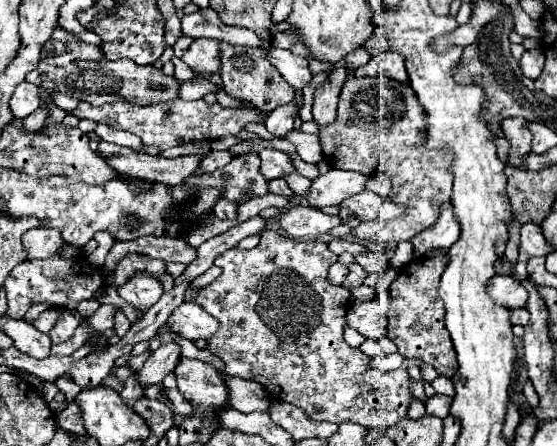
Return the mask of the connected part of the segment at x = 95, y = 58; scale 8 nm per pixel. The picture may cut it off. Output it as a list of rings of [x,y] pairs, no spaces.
[[[56,23],[52,39],[66,41],[66,53],[60,57],[48,57],[38,63],[34,71],[26,75],[26,81],[46,89],[48,93],[64,93],[92,105],[104,105],[114,101],[128,101],[134,105],[154,105],[180,97],[180,83],[174,77],[162,73],[154,65],[134,65],[134,61],[106,61],[96,45],[88,45],[68,37],[68,31]]]

